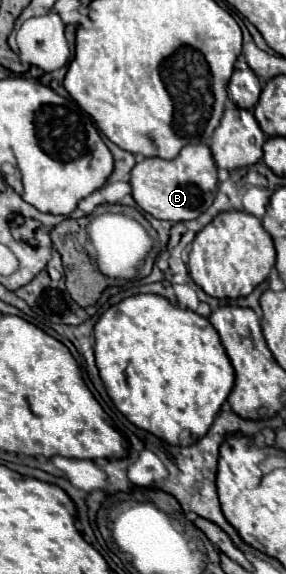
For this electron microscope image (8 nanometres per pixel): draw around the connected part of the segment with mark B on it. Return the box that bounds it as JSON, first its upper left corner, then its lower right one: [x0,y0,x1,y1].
[131,144,217,222]

